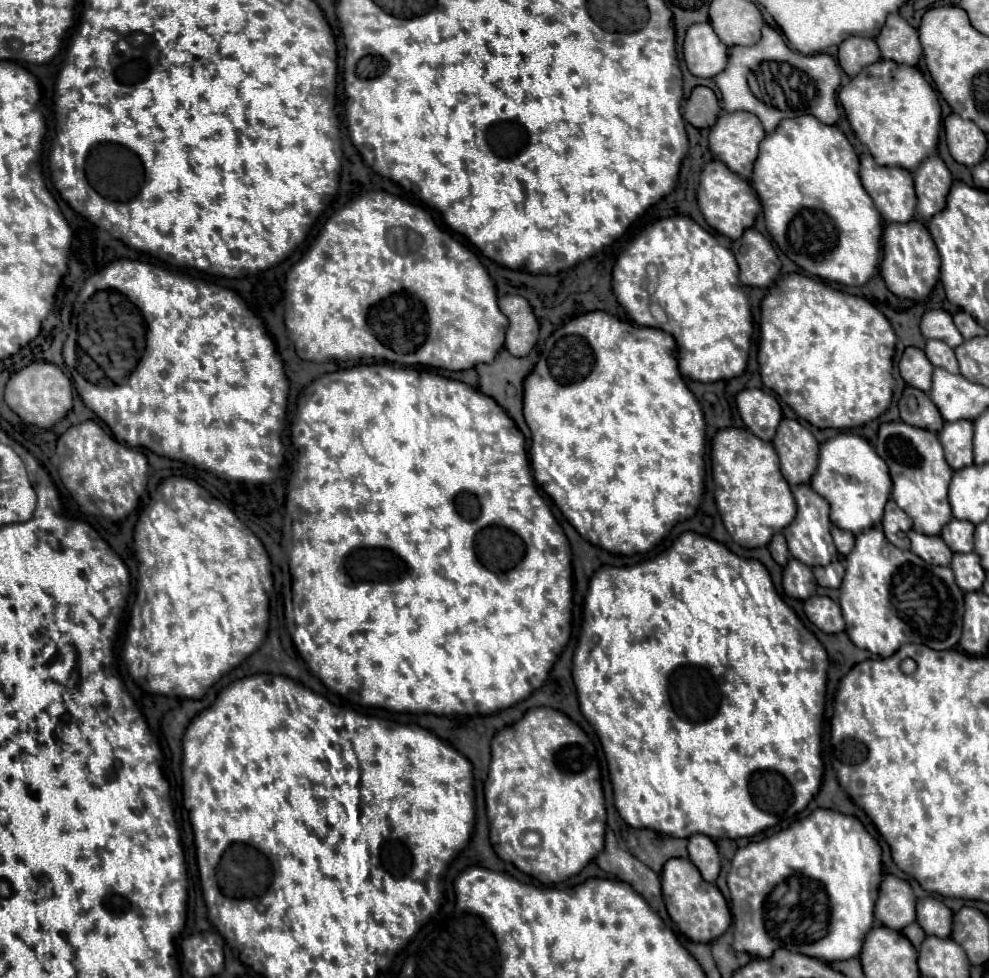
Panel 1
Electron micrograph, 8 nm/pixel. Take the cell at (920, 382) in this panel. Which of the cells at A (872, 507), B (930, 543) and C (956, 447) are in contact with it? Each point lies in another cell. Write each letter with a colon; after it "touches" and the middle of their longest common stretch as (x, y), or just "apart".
A: apart
B: apart
C: apart

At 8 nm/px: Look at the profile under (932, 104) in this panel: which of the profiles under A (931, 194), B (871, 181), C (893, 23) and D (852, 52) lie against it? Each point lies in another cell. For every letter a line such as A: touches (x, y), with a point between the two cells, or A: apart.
A: touches (923, 160)
B: touches (886, 166)
C: touches (898, 62)
D: touches (865, 66)

